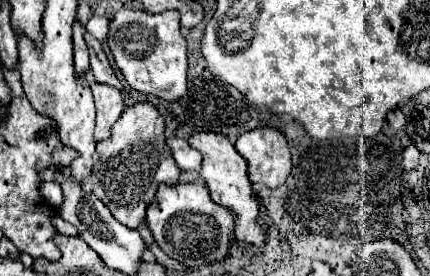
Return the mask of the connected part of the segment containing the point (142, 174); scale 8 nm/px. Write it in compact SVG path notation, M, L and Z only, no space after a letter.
M150 102L128 106L112 126L112 136L98 142L92 166L92 194L102 200L124 226L138 228L144 222L146 208L154 200L158 184L176 184L180 168L200 170L200 154L186 140L168 138L168 144L164 136L164 118Z

